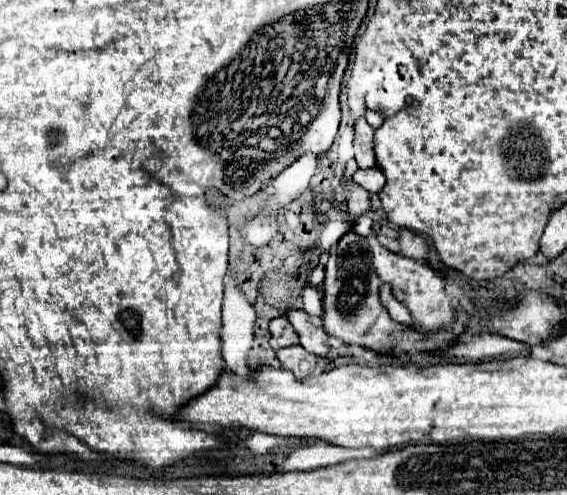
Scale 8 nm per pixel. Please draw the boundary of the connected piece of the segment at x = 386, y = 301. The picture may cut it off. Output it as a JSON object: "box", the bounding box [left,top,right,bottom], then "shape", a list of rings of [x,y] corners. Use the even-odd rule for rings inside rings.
{"box":[380,285,414,327],"shape":[[[382,285],[382,287],[380,287],[380,301],[382,301],[382,305],[386,307],[386,311],[390,313],[390,317],[392,317],[394,321],[412,327],[414,321],[412,321],[412,317],[410,317],[408,307],[404,307],[404,303],[400,303],[398,299],[394,299],[390,285]]]}

